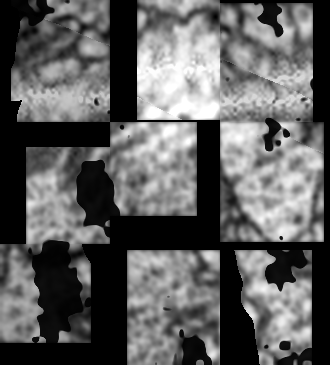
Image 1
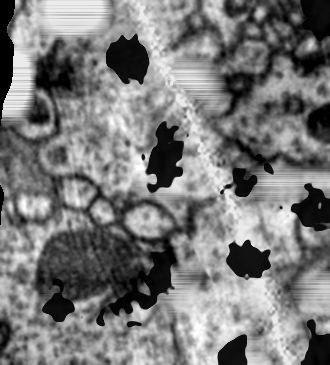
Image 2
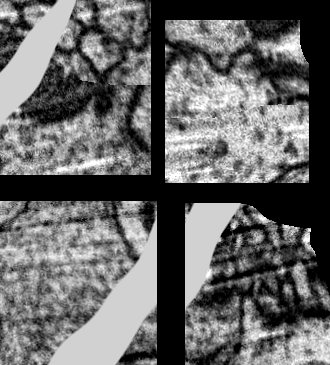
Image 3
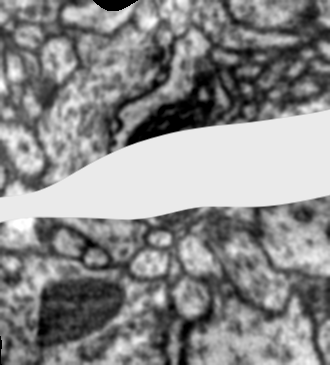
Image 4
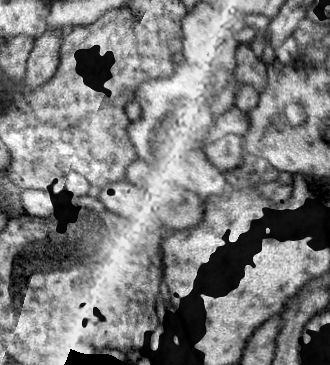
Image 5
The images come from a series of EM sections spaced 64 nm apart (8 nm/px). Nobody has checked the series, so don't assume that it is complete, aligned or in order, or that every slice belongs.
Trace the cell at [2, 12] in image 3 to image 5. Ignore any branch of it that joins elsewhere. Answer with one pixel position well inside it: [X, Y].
[76, 185]

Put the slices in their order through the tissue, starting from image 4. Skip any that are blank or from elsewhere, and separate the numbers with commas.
4, 5, 2, 1, 3

